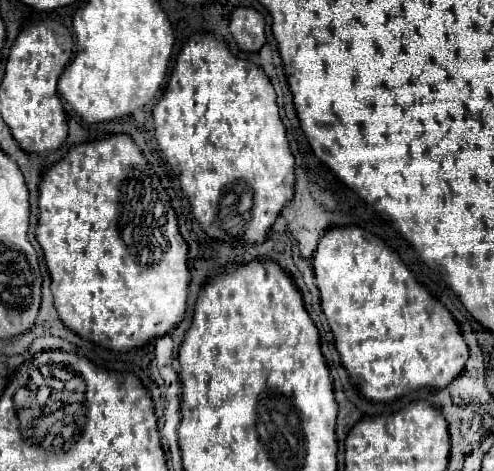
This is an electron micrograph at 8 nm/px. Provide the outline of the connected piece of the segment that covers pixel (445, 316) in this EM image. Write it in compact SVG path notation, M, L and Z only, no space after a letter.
M357 226L331 228L319 240L313 254L313 270L321 292L321 308L335 336L335 348L354 388L365 400L393 402L405 396L407 390L445 388L459 376L469 358L469 348L457 322L449 310L417 282L401 258L383 240Z

